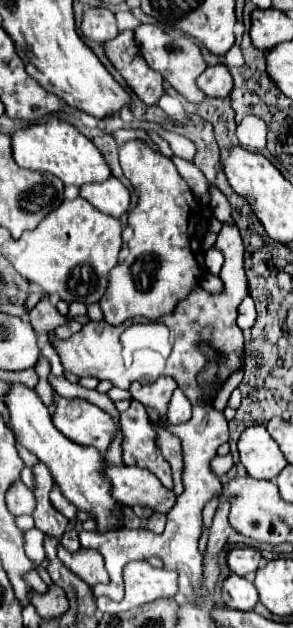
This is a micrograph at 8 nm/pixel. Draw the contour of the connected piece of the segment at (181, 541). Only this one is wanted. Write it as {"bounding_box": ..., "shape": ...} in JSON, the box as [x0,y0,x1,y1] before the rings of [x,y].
{"bounding_box":[79,402,229,600],"shape":[[[213,402],[203,404],[203,406],[193,406],[193,418],[187,424],[179,424],[179,426],[169,424],[169,430],[181,438],[183,462],[185,462],[185,470],[183,470],[183,488],[185,490],[181,496],[177,496],[175,506],[167,512],[167,526],[165,526],[163,534],[153,534],[145,528],[131,530],[125,526],[121,530],[107,532],[107,534],[97,534],[97,532],[87,532],[87,530],[79,532],[81,546],[99,550],[105,558],[105,566],[111,576],[111,582],[107,586],[93,588],[94,596],[97,598],[105,595],[113,600],[121,600],[121,596],[123,596],[123,588],[121,588],[123,566],[131,560],[143,560],[143,558],[151,558],[151,556],[161,558],[165,562],[167,570],[173,570],[179,574],[179,594],[185,600],[193,600],[193,596],[197,596],[197,584],[201,584],[201,572],[203,572],[201,570],[203,558],[197,548],[197,542],[199,542],[201,530],[203,530],[201,510],[209,500],[217,498],[221,492],[221,480],[211,470],[211,460],[217,456],[217,448],[229,440],[229,430],[227,430],[227,420],[225,420],[223,412],[217,410],[213,406]]]}

